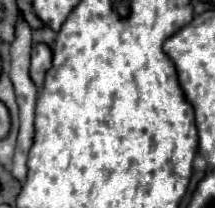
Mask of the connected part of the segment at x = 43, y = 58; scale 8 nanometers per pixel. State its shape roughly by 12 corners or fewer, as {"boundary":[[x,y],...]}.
{"boundary":[[47,44],[31,50],[31,80],[41,90],[51,68]]}

